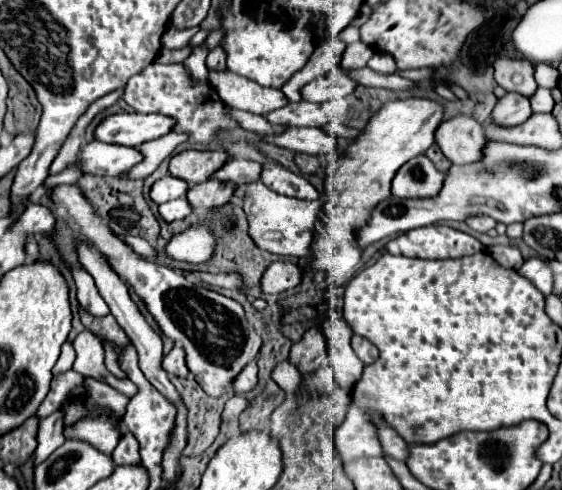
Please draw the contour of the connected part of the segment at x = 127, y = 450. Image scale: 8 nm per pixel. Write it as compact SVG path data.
M125 432L117 444L117 448L113 450L113 460L115 464L139 464L139 442L131 432Z

